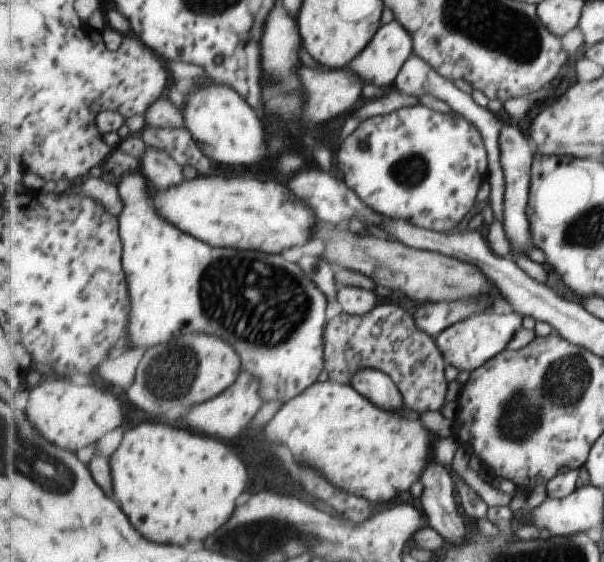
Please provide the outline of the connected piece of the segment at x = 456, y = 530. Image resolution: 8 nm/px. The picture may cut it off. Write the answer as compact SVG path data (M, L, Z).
M428 464L426 476L420 482L426 484L423 490L424 512L429 524L450 544L458 546L468 538L468 526L464 522L462 511L456 506L454 498L454 480L444 464Z

